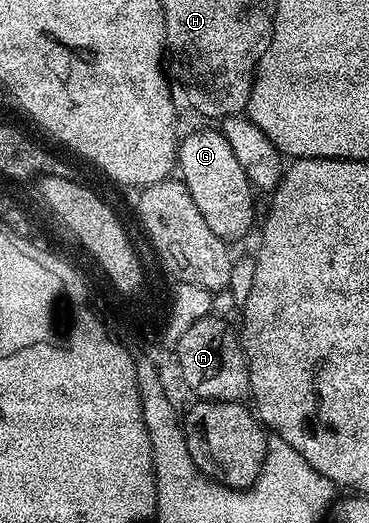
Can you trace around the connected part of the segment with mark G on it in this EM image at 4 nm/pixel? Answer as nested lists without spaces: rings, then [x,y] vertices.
[[[203,126],[186,133],[177,144],[177,172],[213,234],[220,236],[223,241],[232,242],[252,231],[251,223],[255,220],[255,200],[251,197],[253,189],[245,170],[241,170],[237,158],[233,158],[233,150],[229,150],[229,142],[225,142],[222,131],[215,129],[214,132],[213,129]]]

